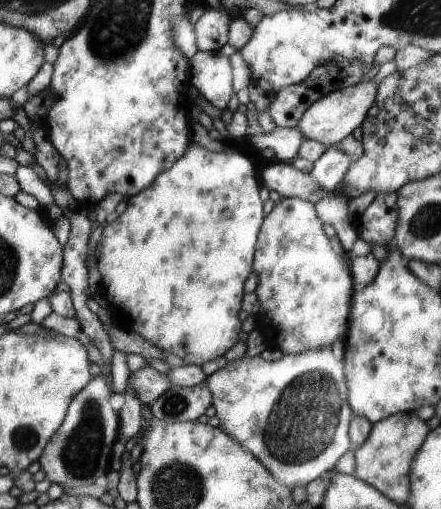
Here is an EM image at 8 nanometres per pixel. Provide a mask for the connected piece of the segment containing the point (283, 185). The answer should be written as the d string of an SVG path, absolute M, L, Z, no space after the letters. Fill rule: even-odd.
M276 160L265 164L258 172L261 173L262 185L269 191L277 191L280 197L299 197L316 205L326 195L311 174L297 170L290 162Z

